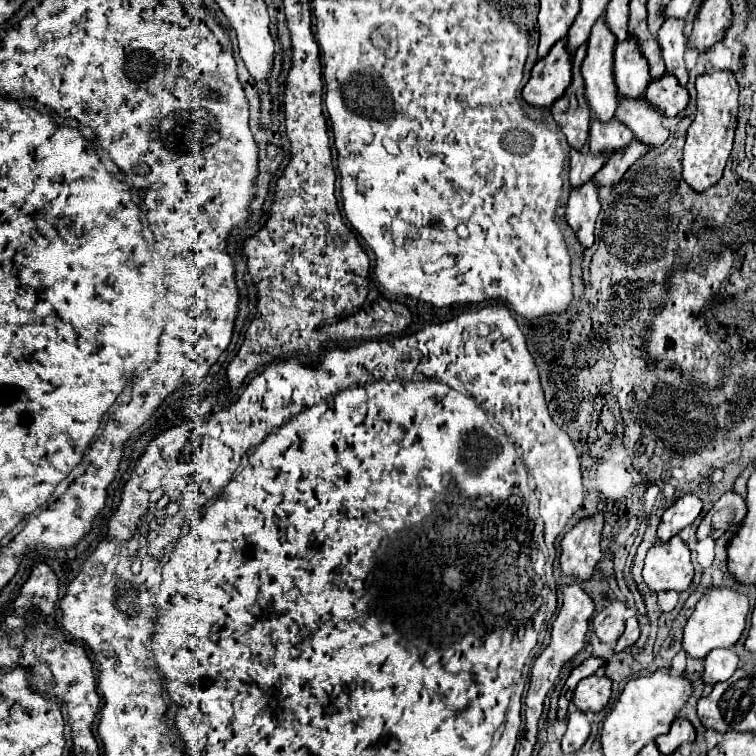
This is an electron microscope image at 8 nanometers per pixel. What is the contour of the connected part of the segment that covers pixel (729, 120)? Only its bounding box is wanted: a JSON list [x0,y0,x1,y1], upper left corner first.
[682,71,738,193]

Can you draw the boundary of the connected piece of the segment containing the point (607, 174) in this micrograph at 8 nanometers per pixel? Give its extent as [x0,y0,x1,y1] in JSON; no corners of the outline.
[594,139,650,185]

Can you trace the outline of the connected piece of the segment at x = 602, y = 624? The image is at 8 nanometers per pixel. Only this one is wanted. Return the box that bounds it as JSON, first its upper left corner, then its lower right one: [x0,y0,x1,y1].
[594,601,624,645]

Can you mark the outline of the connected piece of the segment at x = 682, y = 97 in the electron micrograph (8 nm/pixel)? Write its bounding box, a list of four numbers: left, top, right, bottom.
[646,75,688,117]

